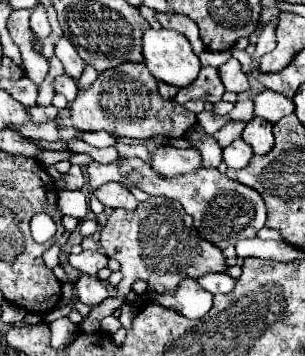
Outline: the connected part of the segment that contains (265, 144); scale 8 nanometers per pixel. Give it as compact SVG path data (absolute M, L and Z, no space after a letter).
M254 117L252 121L246 123L246 129L242 133L242 139L254 149L254 153L266 155L272 149L272 145L274 145L272 123L266 123L266 119Z

